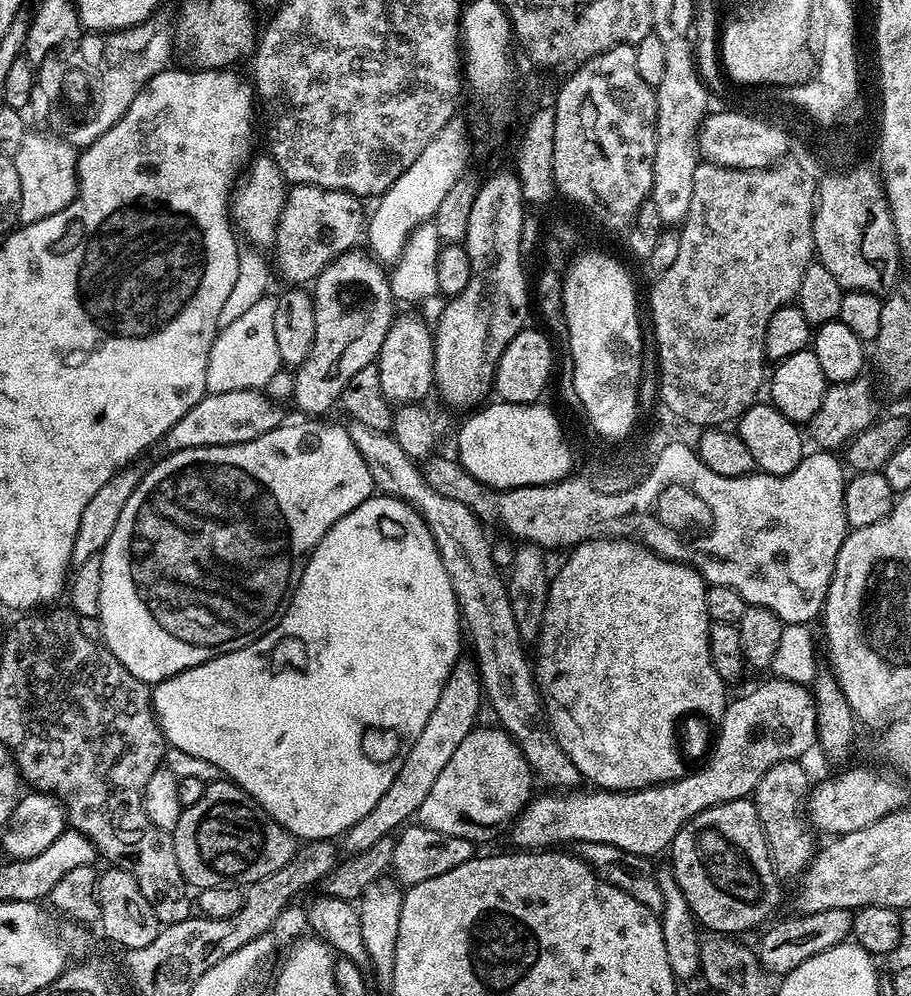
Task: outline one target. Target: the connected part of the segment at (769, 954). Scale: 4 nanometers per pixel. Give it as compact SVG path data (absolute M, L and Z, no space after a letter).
M846 908L818 910L793 917L793 920L780 920L773 928L763 929L764 937L758 947L760 964L776 978L784 977L794 970L794 966L802 966L806 958L814 958L814 954L822 954L822 950L830 950L835 944L845 943L852 934L853 913Z

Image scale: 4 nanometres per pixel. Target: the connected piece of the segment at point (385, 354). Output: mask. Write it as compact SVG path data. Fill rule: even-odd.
M420 314L415 316L397 315L386 334L386 342L382 342L380 358L376 361L376 369L382 378L382 394L386 394L389 404L414 404L423 401L424 395L434 388L434 339L433 329Z

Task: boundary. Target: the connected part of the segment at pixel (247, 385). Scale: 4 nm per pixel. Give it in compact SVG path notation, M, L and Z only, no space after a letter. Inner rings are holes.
M263 296L246 314L230 326L217 331L210 346L210 358L206 366L208 392L229 392L230 390L263 390L276 371L282 368L278 354L278 342L274 342L274 310L276 296Z

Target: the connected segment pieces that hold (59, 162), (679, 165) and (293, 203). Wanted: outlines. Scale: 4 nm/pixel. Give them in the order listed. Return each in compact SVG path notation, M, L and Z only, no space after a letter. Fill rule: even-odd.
M29 131L26 142L18 149L14 163L18 170L18 182L22 186L22 202L20 203L21 225L33 224L42 218L50 218L50 214L58 214L78 195L76 179L76 161L78 148L75 144L67 144L59 136L47 131Z
M665 61L662 78L654 87L658 114L655 118L654 174L650 199L666 226L678 226L689 212L694 192L694 170L700 162L697 136L708 110L706 106L710 94L697 68L668 68L668 61Z
M313 184L295 185L288 193L288 200L284 203L284 209L280 215L280 221L276 227L276 242L274 253L280 259L280 272L292 286L304 286L315 281L320 272L330 261L335 260L344 252L351 252L361 243L362 233L366 228L366 208L362 205L361 197L343 192L342 190L330 190Z

